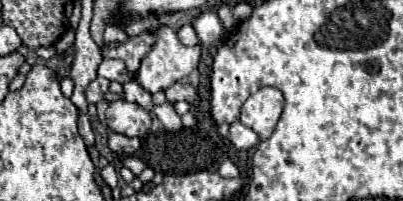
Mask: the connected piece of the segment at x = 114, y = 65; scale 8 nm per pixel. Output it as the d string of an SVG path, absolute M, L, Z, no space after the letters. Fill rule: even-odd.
M105 58L99 66L99 76L107 78L107 80L117 80L121 84L129 82L129 80L135 80L135 74L129 74L127 72L127 66L123 64L123 60L111 60L111 58Z

